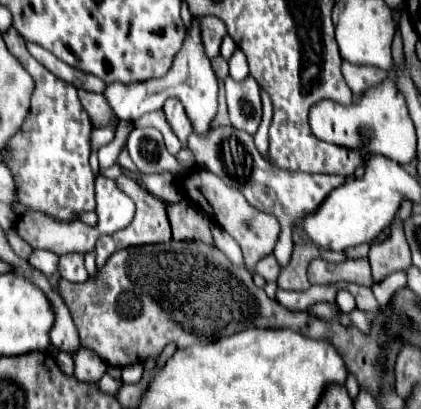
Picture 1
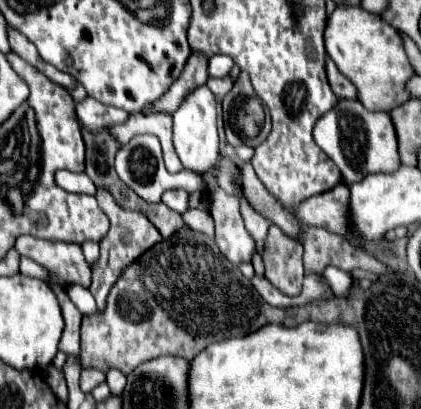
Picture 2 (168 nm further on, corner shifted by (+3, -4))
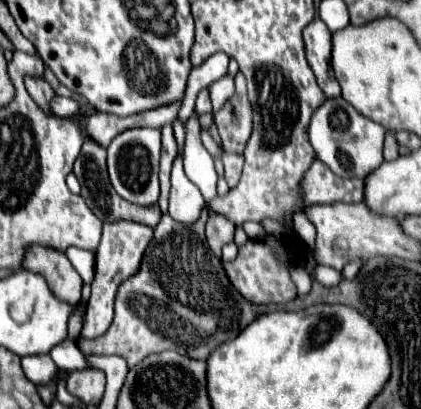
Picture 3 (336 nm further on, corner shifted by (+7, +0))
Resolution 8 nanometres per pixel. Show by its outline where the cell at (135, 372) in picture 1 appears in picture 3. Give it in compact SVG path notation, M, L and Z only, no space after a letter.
M65 340L61 344L57 344L53 350L51 350L51 358L53 362L57 364L59 370L67 370L67 372L73 372L73 370L82 370L87 368L87 362L85 362L85 356L81 354L81 350L77 348L77 342L73 340Z

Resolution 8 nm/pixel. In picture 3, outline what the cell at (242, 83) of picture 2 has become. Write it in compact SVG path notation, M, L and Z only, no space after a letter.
M241 74L235 76L233 98L215 114L215 124L221 136L223 150L243 154L243 148L253 130L253 120L251 120L251 108L247 100L245 78Z

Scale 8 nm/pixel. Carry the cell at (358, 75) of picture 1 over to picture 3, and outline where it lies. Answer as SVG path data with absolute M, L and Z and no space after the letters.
M315 18L303 30L305 56L311 66L319 88L327 98L339 98L341 86L331 70L331 32L321 18Z

